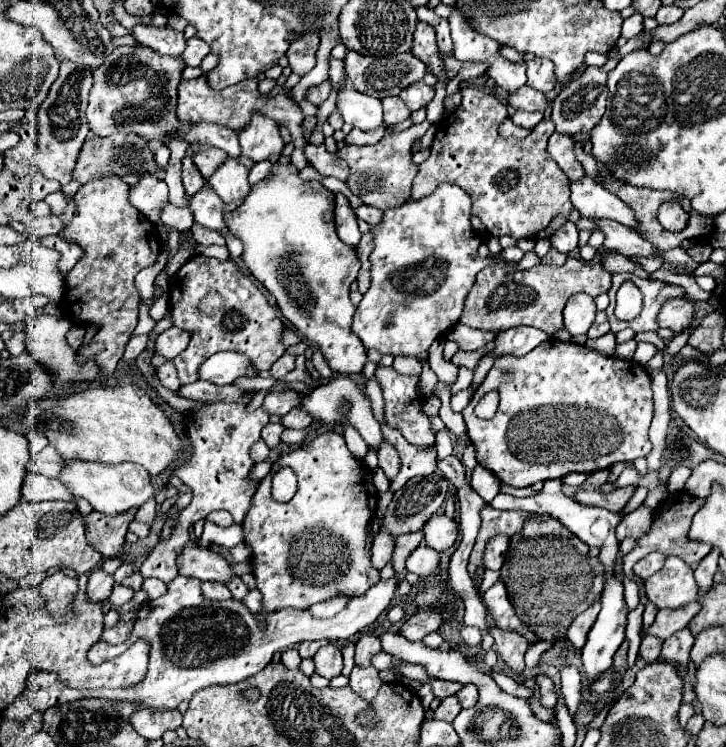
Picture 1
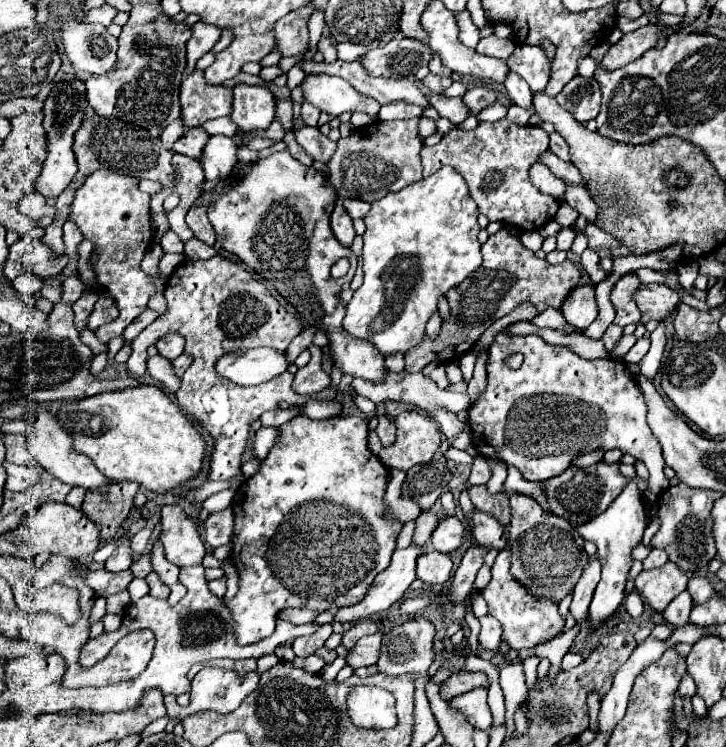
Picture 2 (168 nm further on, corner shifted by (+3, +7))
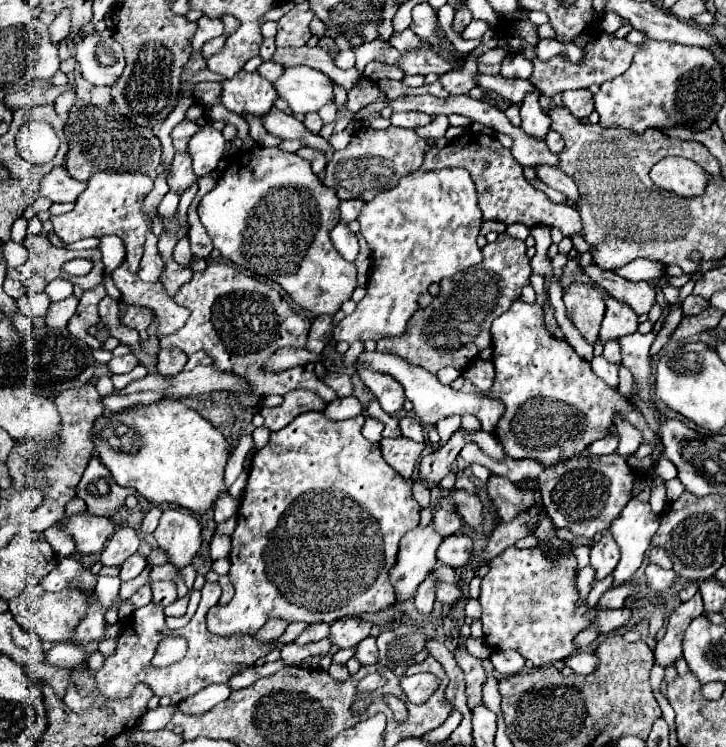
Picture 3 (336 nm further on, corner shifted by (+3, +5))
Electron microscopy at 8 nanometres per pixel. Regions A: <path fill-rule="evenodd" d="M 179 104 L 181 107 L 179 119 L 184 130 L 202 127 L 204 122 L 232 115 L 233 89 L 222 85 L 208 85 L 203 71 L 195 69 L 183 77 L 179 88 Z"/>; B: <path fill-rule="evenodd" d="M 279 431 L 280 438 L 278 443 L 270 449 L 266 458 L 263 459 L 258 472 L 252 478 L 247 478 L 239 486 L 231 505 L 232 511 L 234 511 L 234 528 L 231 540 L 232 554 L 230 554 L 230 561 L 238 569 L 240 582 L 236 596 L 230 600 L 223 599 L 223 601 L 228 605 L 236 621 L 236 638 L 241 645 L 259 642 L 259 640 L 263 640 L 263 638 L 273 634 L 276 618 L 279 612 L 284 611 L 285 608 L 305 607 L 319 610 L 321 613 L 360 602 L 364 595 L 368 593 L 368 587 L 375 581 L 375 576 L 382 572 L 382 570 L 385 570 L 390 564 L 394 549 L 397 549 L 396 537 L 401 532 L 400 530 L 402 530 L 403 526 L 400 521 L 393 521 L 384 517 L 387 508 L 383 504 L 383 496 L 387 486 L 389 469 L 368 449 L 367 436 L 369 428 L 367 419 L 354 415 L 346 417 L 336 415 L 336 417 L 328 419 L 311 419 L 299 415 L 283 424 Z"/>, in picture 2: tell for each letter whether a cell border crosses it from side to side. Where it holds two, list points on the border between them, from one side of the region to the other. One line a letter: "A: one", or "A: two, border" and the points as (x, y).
A: one
B: one

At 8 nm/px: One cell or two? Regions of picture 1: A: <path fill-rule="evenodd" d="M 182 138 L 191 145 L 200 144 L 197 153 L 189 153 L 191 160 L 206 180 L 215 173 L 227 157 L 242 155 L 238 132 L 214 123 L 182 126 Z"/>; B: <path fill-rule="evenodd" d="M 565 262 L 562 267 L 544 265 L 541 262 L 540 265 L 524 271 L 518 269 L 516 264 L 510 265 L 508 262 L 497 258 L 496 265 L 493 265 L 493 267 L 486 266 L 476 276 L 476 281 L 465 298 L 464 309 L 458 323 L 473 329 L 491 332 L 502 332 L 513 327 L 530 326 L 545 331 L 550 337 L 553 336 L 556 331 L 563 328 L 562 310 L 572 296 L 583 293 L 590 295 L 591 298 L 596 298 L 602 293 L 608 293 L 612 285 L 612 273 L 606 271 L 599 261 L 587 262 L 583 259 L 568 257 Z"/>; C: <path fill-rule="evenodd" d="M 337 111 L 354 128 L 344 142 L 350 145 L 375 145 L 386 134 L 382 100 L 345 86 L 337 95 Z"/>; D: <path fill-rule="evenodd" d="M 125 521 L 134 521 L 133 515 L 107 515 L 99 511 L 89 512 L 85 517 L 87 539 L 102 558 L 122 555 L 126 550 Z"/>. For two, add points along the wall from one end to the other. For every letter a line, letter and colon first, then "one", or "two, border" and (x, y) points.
A: two, border (200, 145), (214, 145), (221, 148), (228, 155)
B: one
C: two, border (383, 124), (372, 131), (364, 131), (357, 126), (354, 128)
D: one

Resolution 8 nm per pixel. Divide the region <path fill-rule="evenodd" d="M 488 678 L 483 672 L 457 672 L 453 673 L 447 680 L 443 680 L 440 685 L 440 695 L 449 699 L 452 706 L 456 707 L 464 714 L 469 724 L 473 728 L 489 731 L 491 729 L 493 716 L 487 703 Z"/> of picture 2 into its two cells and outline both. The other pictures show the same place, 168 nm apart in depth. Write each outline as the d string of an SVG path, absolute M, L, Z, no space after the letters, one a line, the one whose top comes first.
M457 672L453 673L440 685L440 695L451 700L464 692L475 690L475 688L488 687L488 678L483 672Z
M480 686L475 690L464 692L464 694L452 698L450 701L452 706L464 714L473 728L489 731L493 716L491 716L491 710L487 703L487 694L488 687Z

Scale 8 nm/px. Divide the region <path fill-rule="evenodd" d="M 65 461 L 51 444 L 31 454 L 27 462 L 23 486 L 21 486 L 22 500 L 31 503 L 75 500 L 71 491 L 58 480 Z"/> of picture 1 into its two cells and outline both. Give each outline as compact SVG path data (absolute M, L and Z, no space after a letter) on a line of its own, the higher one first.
M48 444L44 449L31 454L26 472L38 473L45 477L58 478L66 460L59 456L54 445Z
M26 472L21 486L22 500L31 503L42 501L75 500L71 491L61 484L58 478L45 477L38 473Z

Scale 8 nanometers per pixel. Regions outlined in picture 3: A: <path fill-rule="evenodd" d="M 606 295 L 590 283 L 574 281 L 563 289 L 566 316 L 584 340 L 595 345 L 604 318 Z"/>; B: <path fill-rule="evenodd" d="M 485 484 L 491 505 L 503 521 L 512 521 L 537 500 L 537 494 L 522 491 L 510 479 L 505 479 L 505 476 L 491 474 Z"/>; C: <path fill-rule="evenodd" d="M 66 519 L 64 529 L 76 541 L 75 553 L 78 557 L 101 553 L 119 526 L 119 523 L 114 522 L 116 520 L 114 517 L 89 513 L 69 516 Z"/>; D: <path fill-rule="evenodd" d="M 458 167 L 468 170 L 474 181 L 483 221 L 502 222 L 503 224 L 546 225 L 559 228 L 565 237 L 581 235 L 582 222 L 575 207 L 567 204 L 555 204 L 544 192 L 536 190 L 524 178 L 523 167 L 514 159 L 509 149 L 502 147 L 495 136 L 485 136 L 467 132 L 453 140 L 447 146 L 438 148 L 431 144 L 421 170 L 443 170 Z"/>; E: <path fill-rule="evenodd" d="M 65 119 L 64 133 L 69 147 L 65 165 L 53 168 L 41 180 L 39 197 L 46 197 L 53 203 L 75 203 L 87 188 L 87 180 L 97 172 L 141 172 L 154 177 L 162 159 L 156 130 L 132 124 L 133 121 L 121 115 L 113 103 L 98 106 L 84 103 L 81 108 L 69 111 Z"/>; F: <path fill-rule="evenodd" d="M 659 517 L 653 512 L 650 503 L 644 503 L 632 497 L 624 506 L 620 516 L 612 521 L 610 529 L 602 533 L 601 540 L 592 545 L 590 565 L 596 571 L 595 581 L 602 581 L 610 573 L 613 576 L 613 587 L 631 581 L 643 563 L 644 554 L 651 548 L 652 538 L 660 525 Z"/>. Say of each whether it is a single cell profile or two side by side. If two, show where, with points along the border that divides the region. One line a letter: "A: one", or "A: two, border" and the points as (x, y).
A: one
B: one
C: one
D: one
E: two, border (65, 164), (65, 169), (69, 175), (85, 182)
F: two, border (606, 531), (611, 534), (616, 542), (620, 555), (613, 570), (610, 572)

